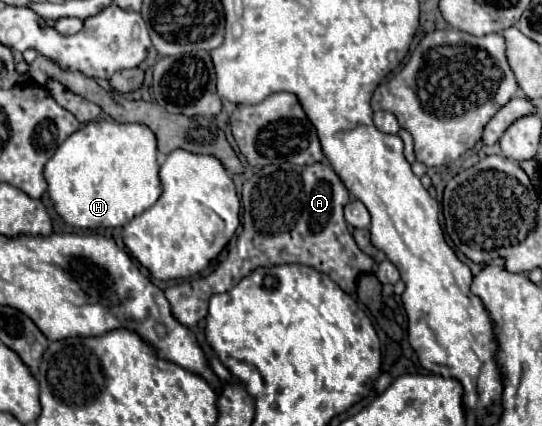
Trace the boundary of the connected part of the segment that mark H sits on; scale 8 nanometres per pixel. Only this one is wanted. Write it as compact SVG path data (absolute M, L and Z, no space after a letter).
M89 122L57 148L43 174L55 212L67 224L85 230L123 226L161 196L157 142L143 124Z

